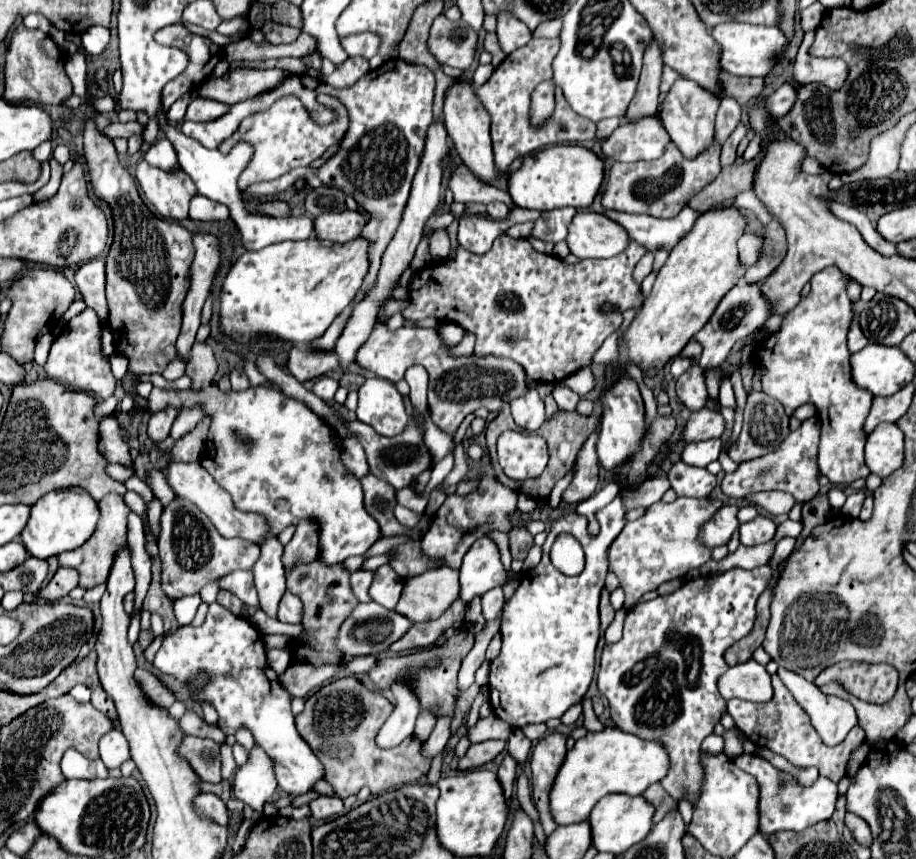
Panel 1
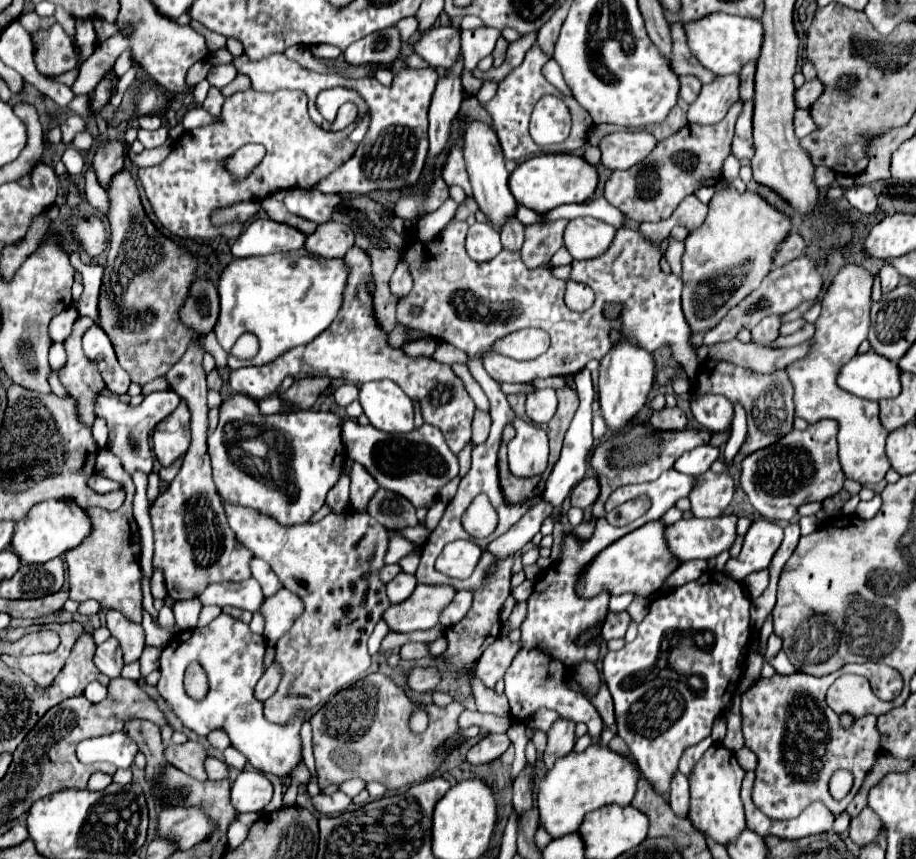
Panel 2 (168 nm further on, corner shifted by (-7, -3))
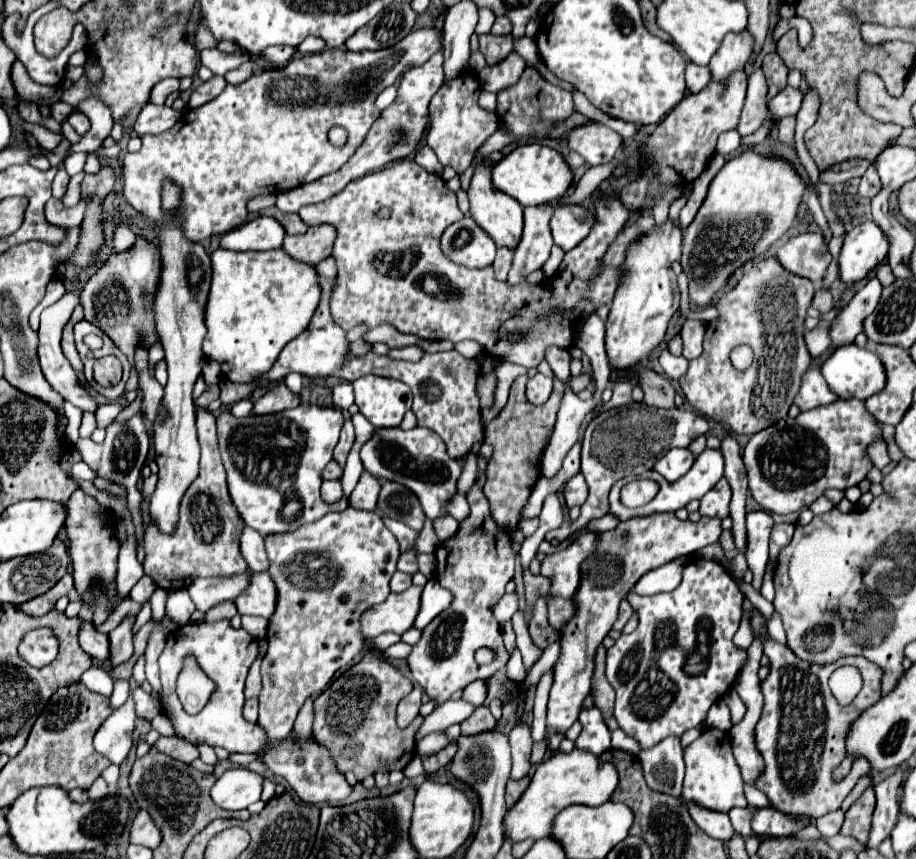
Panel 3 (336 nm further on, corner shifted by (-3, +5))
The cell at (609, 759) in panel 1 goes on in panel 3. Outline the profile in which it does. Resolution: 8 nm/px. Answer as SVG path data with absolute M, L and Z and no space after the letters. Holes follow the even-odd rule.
M573 749L571 753L557 751L549 759L541 761L533 773L533 779L523 793L521 801L513 805L513 809L505 815L505 835L509 835L513 841L523 841L527 837L543 839L551 835L555 817L569 805L581 803L581 805L603 805L611 799L613 791L619 785L619 773L611 761L599 761L597 755L585 749Z

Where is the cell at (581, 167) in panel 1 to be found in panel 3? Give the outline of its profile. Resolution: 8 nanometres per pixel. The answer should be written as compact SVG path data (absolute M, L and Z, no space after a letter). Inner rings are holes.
M529 143L513 149L509 155L505 155L495 167L493 167L493 185L517 199L523 207L527 205L543 205L547 201L553 201L561 197L573 183L573 169L565 161L565 157L543 145L543 143Z

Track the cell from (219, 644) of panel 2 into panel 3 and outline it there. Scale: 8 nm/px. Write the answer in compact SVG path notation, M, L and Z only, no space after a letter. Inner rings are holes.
M221 619L213 623L207 623L207 621L191 623L169 633L167 645L159 657L159 667L161 667L163 699L173 713L173 725L175 725L177 737L183 737L191 743L225 747L229 753L263 753L269 747L265 729L259 723L249 723L243 717L243 703L245 703L243 683L257 655L259 655L257 639L249 635L245 629L235 629L229 619ZM185 655L195 655L201 669L215 683L215 691L199 715L189 715L183 709L179 697L175 695L175 681Z

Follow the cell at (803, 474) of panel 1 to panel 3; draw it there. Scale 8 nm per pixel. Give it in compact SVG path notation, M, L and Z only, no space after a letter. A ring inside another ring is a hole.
M837 401L833 405L817 407L799 413L795 419L785 417L769 429L755 433L743 451L743 461L749 477L749 491L753 499L767 511L777 515L789 515L809 507L825 489L841 489L857 485L871 469L871 461L865 457L865 445L879 433L873 417L865 415L863 401Z

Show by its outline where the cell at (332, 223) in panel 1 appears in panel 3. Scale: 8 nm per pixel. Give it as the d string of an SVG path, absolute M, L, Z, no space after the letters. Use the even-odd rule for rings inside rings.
M325 223L309 227L307 233L301 235L287 235L283 241L283 249L291 257L297 257L299 261L309 261L311 265L317 265L319 261L331 255L335 239L337 239L337 229Z

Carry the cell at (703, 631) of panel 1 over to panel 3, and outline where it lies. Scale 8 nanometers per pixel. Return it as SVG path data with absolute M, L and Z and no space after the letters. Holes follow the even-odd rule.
M693 559L685 565L683 581L675 591L651 597L637 597L631 593L627 599L639 613L639 627L629 635L621 635L615 645L607 649L607 679L617 693L615 719L619 727L633 737L641 749L651 749L665 737L681 737L687 729L703 725L709 707L717 701L717 697L725 695L731 689L733 679L737 679L747 659L747 651L733 643L733 635L737 633L741 621L743 593L721 563Z

